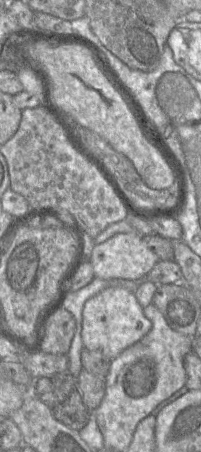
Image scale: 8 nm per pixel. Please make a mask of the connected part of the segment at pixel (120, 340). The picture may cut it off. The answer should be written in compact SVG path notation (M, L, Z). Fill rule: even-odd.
M109 287L88 299L82 311L83 346L99 351L112 360L125 349L140 341L152 328L152 322L144 315L143 307L135 293L122 287Z

